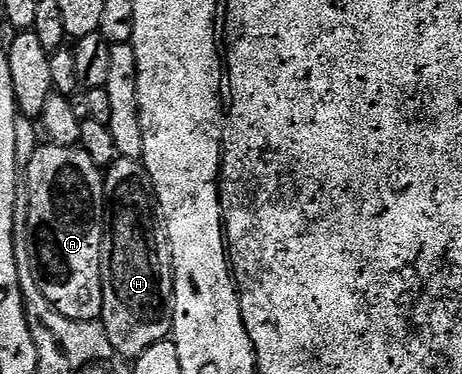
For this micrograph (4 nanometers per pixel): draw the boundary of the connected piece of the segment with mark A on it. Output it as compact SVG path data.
M44 143L44 148L39 148L31 156L31 161L25 164L25 184L31 187L31 205L27 208L26 227L31 229L31 242L35 245L33 267L39 278L39 285L45 294L45 298L65 318L74 320L98 321L103 315L103 290L105 287L105 245L109 240L109 205L107 202L107 185L105 183L105 172L101 165L90 156L89 152L82 146L70 148L60 144Z

